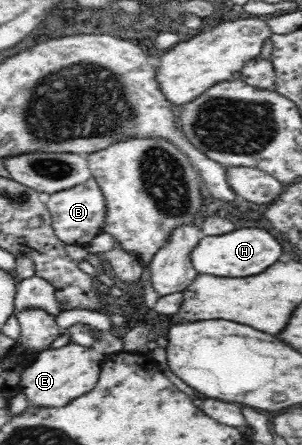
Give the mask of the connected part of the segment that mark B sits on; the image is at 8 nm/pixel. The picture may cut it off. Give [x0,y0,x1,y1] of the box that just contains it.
[44,177,107,247]

